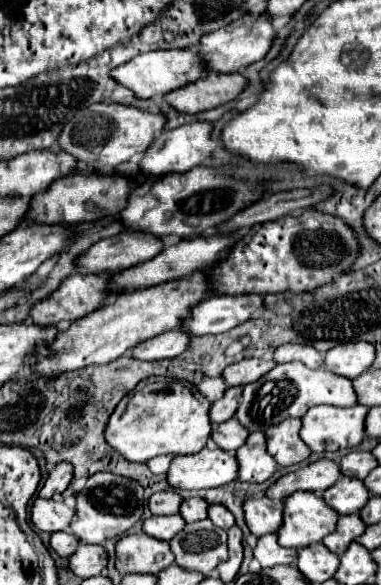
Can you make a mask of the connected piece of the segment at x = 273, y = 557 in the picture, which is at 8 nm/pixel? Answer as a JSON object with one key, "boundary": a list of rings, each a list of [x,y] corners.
{"boundary":[[[276,534],[262,536],[254,548],[254,558],[260,562],[262,568],[272,568],[278,564],[296,566],[296,554],[298,550],[288,550],[278,544]]]}

